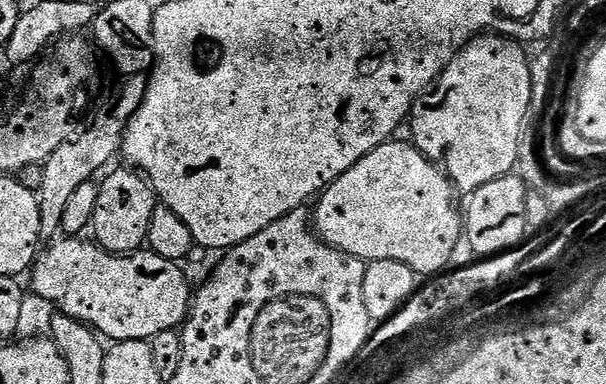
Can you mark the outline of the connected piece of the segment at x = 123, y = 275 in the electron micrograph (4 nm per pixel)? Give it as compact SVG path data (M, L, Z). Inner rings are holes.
M56 238L48 249L36 257L36 263L30 269L32 288L48 304L57 304L65 316L72 316L81 324L87 324L101 337L109 341L147 340L152 341L163 332L177 331L188 318L194 299L194 288L188 285L184 272L175 260L167 260L151 250L129 252L108 252L99 244L86 238Z

